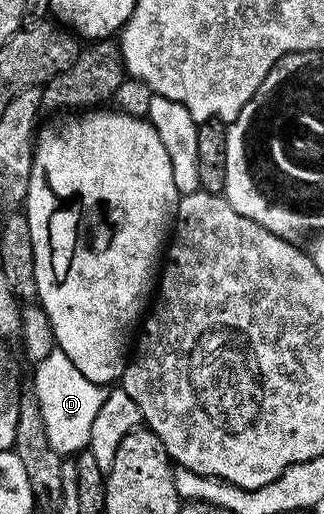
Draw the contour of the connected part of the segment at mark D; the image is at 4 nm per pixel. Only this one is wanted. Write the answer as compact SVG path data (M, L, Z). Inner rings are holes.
M52 348L44 358L38 359L36 366L39 367L35 370L33 397L39 406L49 444L53 444L60 456L74 456L80 450L88 449L91 444L93 420L107 398L107 390L93 380L85 380L85 376L81 376L81 372L73 368L73 360L69 360L69 356L65 356L65 352L58 348Z

